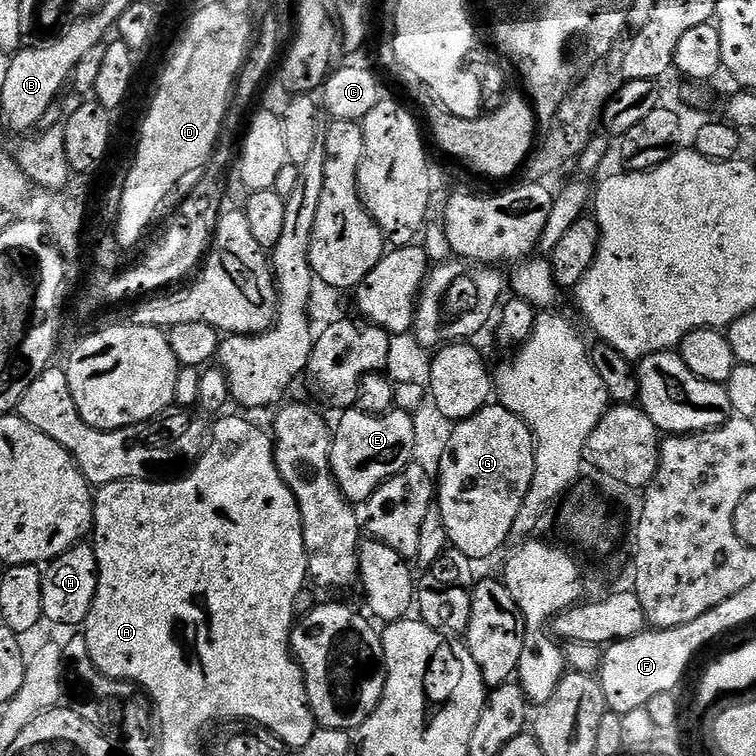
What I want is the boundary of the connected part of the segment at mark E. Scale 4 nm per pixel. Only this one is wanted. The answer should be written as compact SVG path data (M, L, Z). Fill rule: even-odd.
M400 406L381 416L366 414L358 407L339 413L340 421L334 424L330 466L342 494L354 506L368 503L374 490L382 486L391 476L397 476L412 463L414 454L414 422L412 412L403 412Z

